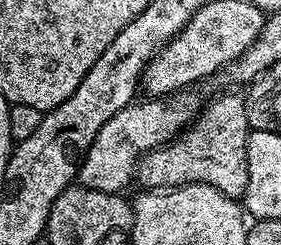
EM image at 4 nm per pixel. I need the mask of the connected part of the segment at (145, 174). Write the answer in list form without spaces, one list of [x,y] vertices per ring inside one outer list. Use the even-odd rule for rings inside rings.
[[[240,93],[221,94],[214,102],[209,102],[206,106],[204,103],[203,109],[192,123],[186,126],[168,146],[156,146],[153,150],[148,150],[138,160],[136,181],[138,183],[141,181],[145,190],[163,190],[171,186],[186,186],[202,182],[219,192],[223,192],[228,198],[244,199],[247,188],[247,140],[249,132],[244,97]]]

